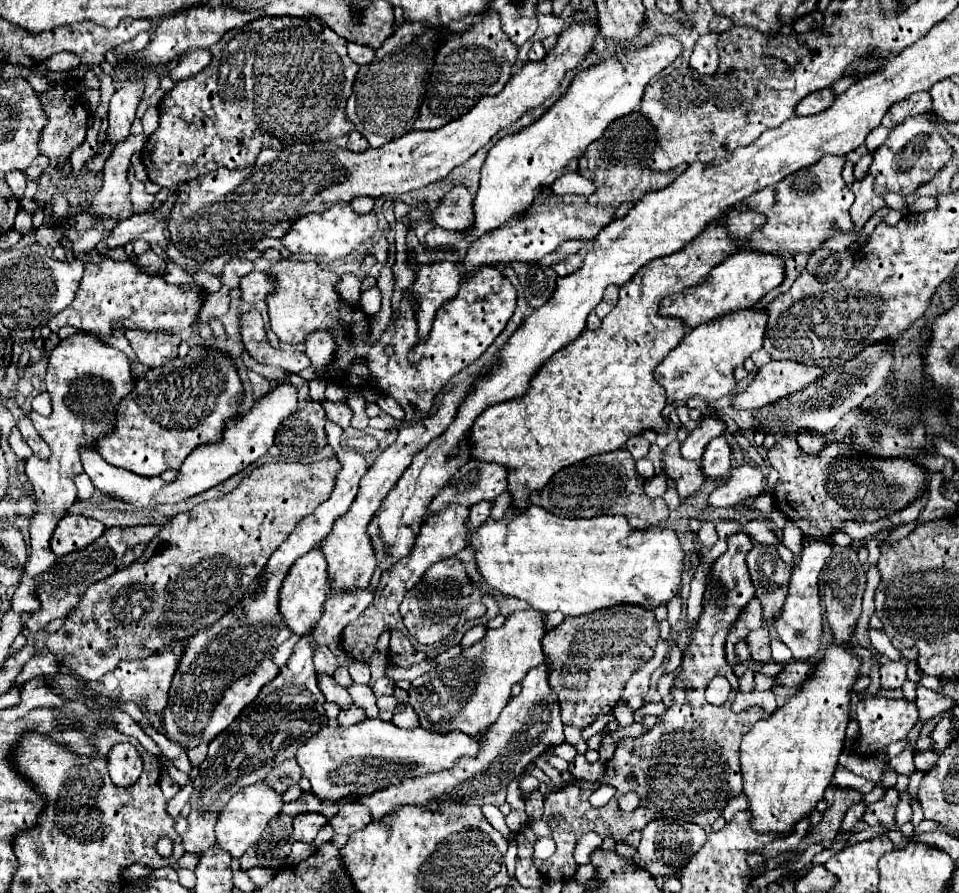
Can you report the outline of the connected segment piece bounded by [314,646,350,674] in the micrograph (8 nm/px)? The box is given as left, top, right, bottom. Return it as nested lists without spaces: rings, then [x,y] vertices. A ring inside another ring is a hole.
[[[318,646],[316,648],[316,654],[314,654],[314,666],[318,672],[326,672],[326,674],[332,674],[336,670],[336,666],[340,662],[350,662],[350,660],[342,660],[342,658],[336,658],[328,648],[324,646]]]

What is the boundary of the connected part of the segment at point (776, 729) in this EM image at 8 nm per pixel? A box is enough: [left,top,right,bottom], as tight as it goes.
[742,644,860,834]

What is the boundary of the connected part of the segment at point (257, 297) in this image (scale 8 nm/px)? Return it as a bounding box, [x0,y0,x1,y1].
[240,270,276,302]

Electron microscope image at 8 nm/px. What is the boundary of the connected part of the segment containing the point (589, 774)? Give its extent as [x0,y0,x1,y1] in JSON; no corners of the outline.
[568,756,604,782]

